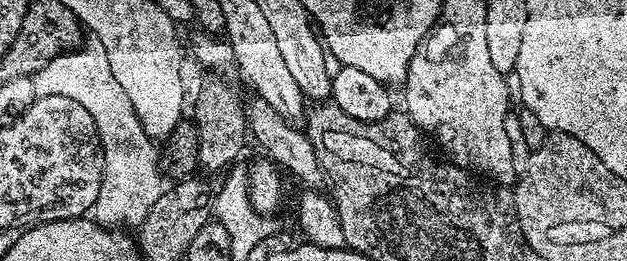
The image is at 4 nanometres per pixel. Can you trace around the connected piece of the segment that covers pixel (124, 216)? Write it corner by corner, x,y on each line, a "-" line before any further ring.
97,42
79,47
77,50
63,52
52,58
32,77
36,97
63,96
72,98
72,102
80,102
88,114
92,114
92,122
96,122
98,137
102,143
102,160
106,171
102,174
100,194
92,209
92,216
103,226
126,226
139,219
138,192
146,192
149,188
157,189
160,180
160,148
150,135
140,126
140,118
136,118
136,110
132,110
132,102
128,102
128,94
116,78
112,78
112,70
108,66
108,54
104,54
104,46

